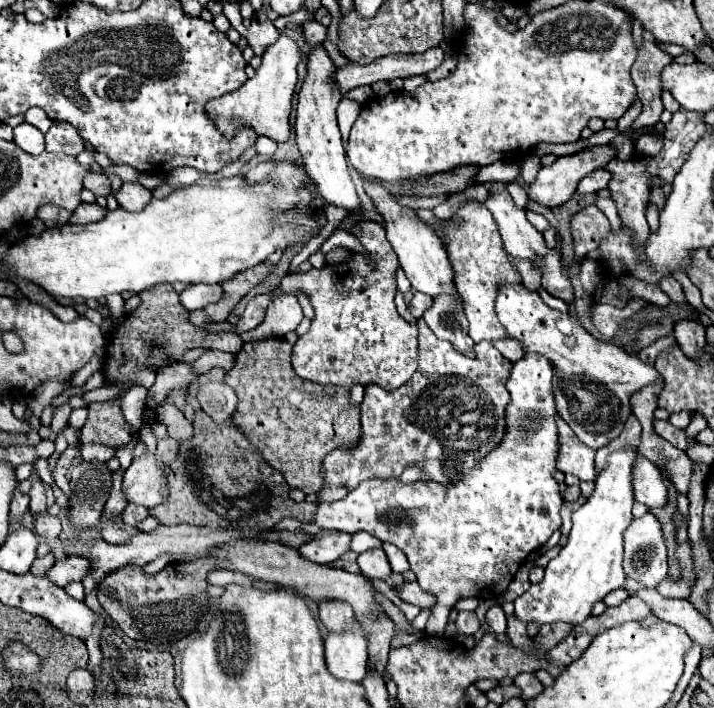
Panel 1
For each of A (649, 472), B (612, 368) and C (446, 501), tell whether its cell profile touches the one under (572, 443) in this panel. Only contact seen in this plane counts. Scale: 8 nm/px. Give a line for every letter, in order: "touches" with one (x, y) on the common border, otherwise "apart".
A: apart
B: touches (575, 433)
C: touches (559, 443)

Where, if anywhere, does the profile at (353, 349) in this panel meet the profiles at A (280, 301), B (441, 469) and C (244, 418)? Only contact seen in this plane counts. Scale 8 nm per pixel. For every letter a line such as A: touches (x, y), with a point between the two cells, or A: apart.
A: touches (286, 290)
B: touches (411, 375)
C: touches (312, 380)

